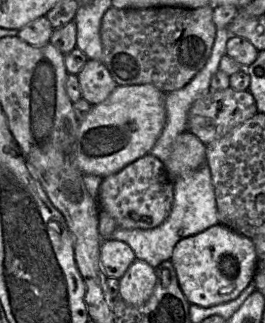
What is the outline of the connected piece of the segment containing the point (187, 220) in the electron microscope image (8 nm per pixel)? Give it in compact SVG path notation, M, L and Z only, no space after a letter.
M207 163L198 169L174 179L174 198L168 217L151 229L125 229L117 227L111 239L124 241L133 249L136 258L156 268L169 260L175 245L183 238L198 234L218 224L217 204L211 171Z

